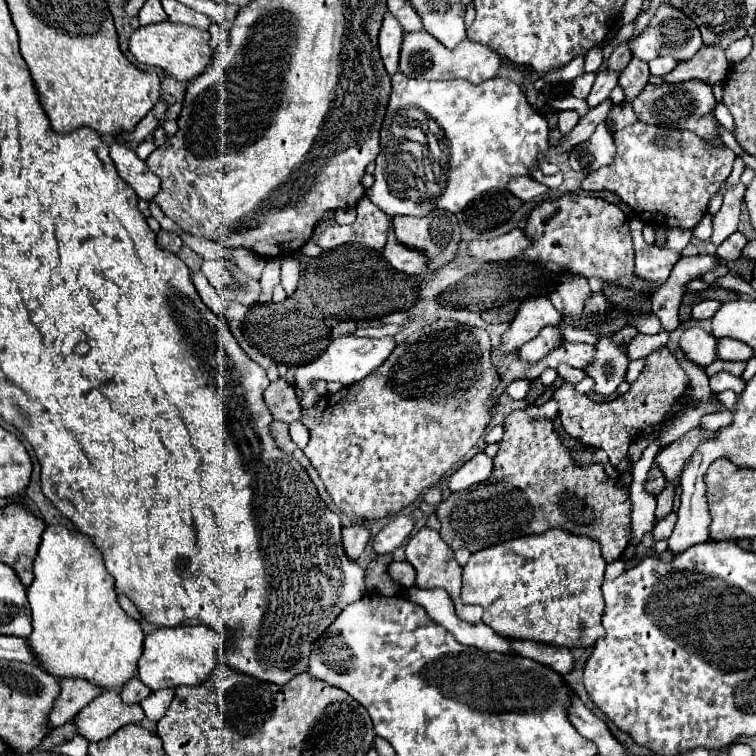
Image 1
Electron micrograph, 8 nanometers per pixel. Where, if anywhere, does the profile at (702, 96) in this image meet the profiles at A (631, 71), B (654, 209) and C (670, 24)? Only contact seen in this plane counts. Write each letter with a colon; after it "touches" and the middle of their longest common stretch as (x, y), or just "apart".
A: touches (640, 91)
B: touches (681, 129)
C: apart

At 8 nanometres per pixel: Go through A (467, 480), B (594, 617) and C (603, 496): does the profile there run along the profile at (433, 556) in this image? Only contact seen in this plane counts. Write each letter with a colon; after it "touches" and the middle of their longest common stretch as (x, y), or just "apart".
A: apart
B: touches (466, 603)
C: touches (444, 541)

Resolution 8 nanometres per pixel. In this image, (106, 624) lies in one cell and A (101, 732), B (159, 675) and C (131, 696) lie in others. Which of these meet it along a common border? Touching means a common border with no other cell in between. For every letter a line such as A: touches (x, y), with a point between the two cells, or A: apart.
A: touches (113, 689)
B: touches (140, 655)
C: touches (126, 683)

